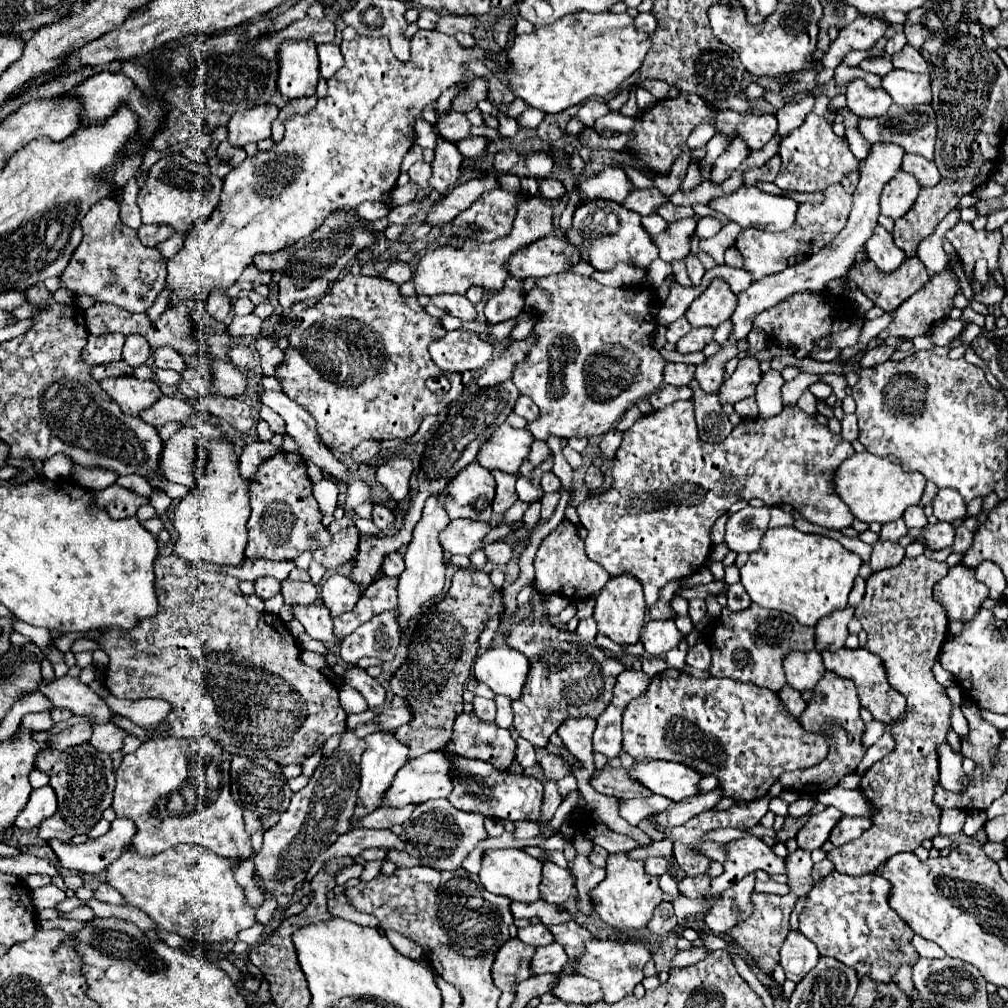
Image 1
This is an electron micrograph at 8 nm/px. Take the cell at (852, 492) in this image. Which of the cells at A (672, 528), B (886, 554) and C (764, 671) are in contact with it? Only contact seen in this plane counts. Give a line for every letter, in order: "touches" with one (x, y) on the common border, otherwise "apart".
A: touches (835, 487)
B: apart
C: apart

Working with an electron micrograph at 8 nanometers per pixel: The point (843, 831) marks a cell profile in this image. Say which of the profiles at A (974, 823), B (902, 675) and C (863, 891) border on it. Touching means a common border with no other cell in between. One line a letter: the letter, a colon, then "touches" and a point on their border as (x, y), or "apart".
A: apart
B: touches (852, 840)
C: apart

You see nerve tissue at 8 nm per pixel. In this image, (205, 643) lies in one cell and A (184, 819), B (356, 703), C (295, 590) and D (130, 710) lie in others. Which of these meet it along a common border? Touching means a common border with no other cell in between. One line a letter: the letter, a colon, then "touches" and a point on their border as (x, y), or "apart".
A: touches (203, 735)
B: touches (339, 702)
C: touches (281, 619)
D: touches (146, 697)

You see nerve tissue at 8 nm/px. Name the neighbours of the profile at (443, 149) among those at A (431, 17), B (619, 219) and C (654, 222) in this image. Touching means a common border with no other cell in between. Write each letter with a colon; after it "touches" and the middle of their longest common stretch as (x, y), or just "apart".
A: apart
B: apart
C: apart

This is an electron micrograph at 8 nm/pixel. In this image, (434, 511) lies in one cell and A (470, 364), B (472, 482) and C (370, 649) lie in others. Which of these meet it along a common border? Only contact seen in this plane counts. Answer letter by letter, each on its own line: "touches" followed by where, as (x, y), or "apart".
A: apart
B: touches (446, 510)
C: touches (398, 622)

